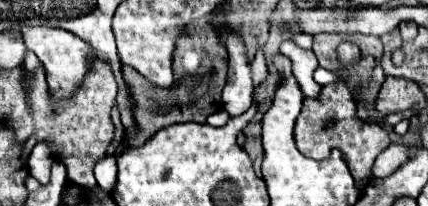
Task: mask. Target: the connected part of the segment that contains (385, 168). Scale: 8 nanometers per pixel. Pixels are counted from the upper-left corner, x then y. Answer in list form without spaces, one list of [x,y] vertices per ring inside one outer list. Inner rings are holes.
[[[390,145],[388,149],[384,149],[380,153],[380,157],[376,159],[372,173],[374,177],[388,177],[394,173],[394,169],[398,169],[404,161],[408,159],[408,149],[406,145]]]

